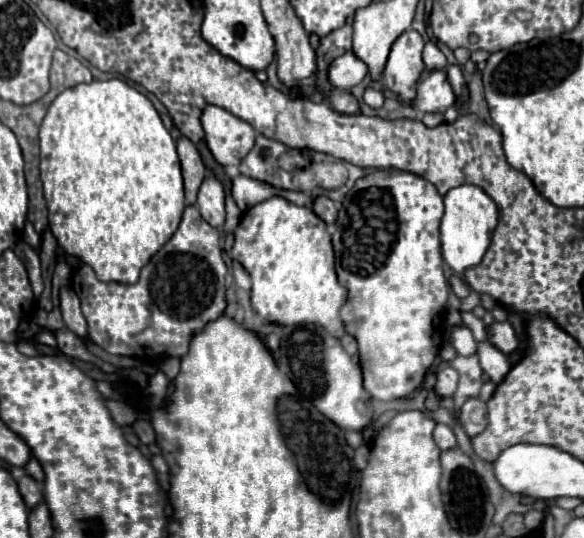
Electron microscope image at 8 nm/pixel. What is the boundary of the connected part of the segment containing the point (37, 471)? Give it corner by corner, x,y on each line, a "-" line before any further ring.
30,458
30,462
24,466
24,470
26,470
26,474
34,476
34,480
38,480
38,482
44,480
44,470
36,458

